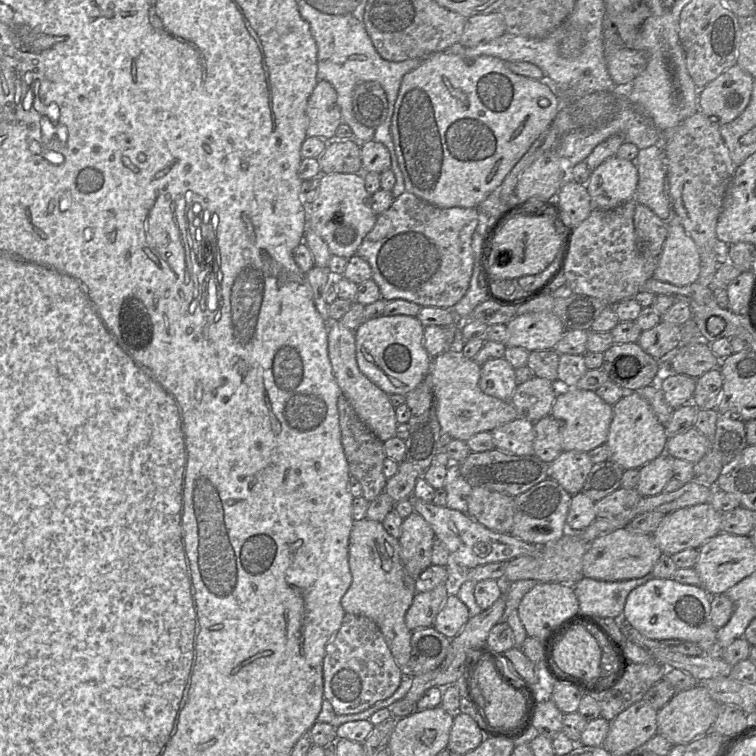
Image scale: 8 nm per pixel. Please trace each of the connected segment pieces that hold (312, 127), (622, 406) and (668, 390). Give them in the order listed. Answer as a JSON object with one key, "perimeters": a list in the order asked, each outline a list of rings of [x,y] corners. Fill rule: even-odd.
{"perimeters":[[[[319,80],[307,103],[308,137],[318,137],[324,141],[335,139],[336,130],[341,124],[341,112],[337,93],[325,80]]],[[[626,392],[613,405],[613,417],[606,445],[609,447],[609,459],[618,463],[624,470],[639,469],[666,453],[668,439],[665,426],[659,422],[652,407],[639,392]]],[[[662,372],[658,385],[663,391],[667,403],[676,409],[692,402],[696,379],[686,374]]]]}

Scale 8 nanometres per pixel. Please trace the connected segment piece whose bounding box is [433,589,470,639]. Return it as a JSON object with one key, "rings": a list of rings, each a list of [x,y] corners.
{"rings":[[[452,589],[442,609],[435,617],[433,627],[447,638],[452,639],[460,633],[469,618],[467,606]]]}

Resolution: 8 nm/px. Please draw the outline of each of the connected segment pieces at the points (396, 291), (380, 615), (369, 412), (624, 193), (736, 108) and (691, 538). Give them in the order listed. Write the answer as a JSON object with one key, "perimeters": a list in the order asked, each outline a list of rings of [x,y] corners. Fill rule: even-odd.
{"perimeters":[[[[405,191],[397,198],[394,198],[391,206],[386,211],[377,216],[374,227],[364,237],[356,255],[362,257],[369,263],[372,270],[372,280],[378,285],[383,300],[390,301],[393,299],[404,299],[420,306],[435,306],[452,309],[453,306],[465,295],[469,287],[474,267],[473,234],[477,225],[478,209],[476,208],[438,208]]],[[[362,519],[354,521],[349,539],[349,569],[352,582],[341,598],[345,613],[372,620],[382,632],[396,663],[406,669],[411,656],[411,635],[405,615],[416,594],[415,579],[404,569],[399,540],[387,533],[383,524]]],[[[330,321],[328,323],[328,355],[332,370],[342,395],[349,401],[358,417],[382,442],[385,442],[396,436],[398,422],[395,408],[389,400],[389,395],[360,371],[356,359],[354,332],[340,321]]],[[[616,156],[591,170],[586,188],[593,209],[613,209],[633,197],[638,184],[636,165]]],[[[734,64],[699,89],[700,111],[719,125],[733,121],[749,104],[753,83],[753,77]]],[[[709,503],[696,504],[665,514],[652,536],[663,555],[673,555],[687,548],[699,549],[707,540],[721,532],[721,521],[722,513]]]]}

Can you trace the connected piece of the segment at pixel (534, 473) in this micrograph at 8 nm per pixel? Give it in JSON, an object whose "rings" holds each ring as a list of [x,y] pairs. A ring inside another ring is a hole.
{"rings":[[[496,448],[483,452],[470,452],[462,462],[455,464],[459,465],[462,476],[472,487],[482,487],[512,497],[516,497],[526,492],[531,487],[548,478],[549,463],[542,461],[535,454],[515,455]]]}

